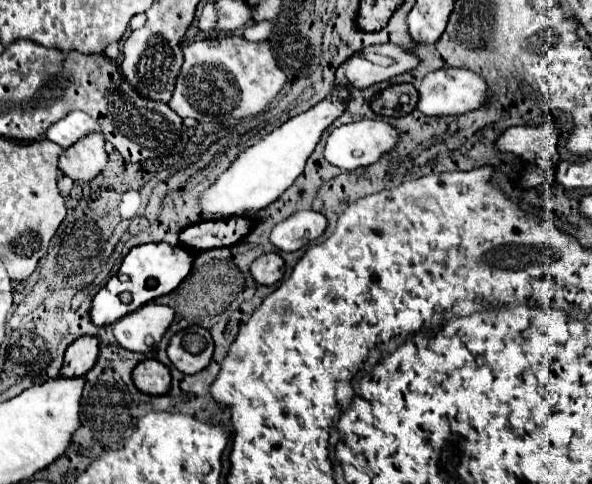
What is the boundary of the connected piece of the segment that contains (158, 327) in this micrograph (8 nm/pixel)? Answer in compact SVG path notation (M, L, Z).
M147 303L115 323L115 339L129 351L147 353L171 327L175 311L167 305Z

